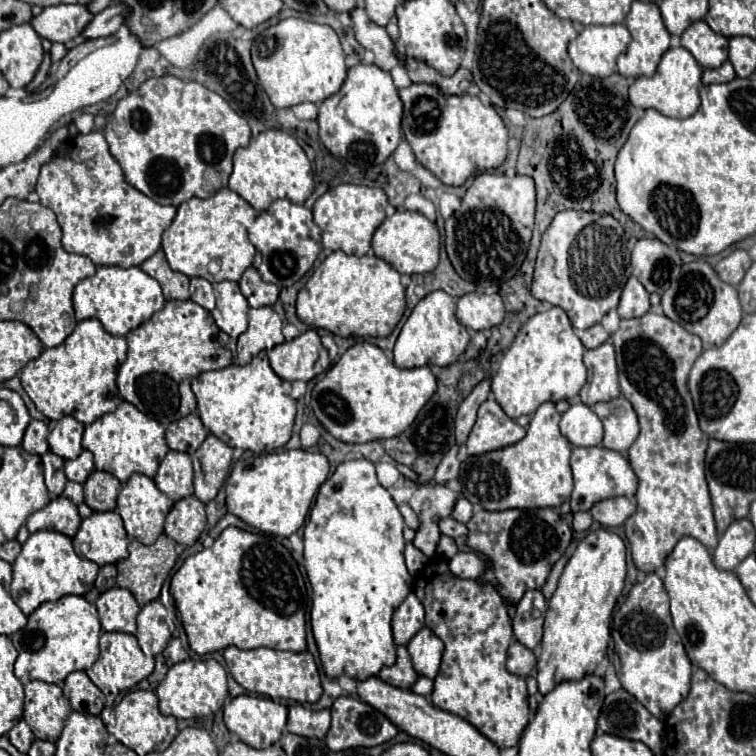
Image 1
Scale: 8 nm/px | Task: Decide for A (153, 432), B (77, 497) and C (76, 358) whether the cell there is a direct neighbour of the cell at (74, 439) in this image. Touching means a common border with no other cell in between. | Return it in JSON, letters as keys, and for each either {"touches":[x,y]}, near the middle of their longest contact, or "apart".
{"A":{"touches":[82,437]},"B":"apart","C":{"touches":[73,417]}}

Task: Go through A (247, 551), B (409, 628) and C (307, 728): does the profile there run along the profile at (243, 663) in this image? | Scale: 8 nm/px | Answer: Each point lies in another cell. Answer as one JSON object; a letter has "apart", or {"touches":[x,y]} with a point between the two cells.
{"A":{"touches":[263,647]},"B":"apart","C":{"touches":[302,704]}}

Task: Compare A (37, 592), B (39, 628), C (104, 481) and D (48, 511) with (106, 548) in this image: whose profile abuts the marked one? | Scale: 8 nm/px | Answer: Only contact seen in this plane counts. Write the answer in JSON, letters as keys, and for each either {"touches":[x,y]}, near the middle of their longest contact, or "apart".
{"A":{"touches":[81,556]},"B":"apart","C":{"touches":[104,510]},"D":{"touches":[78,528]}}

